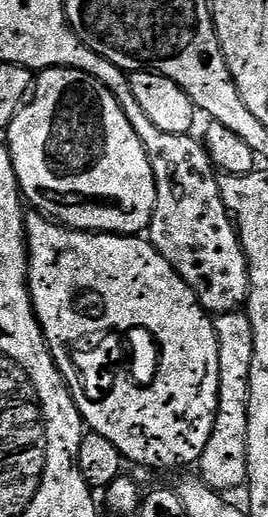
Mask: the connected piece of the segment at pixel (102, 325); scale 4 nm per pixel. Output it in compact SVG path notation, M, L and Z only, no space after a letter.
M33 213L25 220L25 234L27 236L27 250L29 252L29 296L33 298L33 308L37 313L37 320L41 326L41 332L45 335L45 340L49 346L49 352L53 355L55 365L59 373L65 378L65 383L69 387L71 397L79 409L82 419L85 420L85 426L89 431L99 433L119 449L126 460L133 463L142 463L145 467L185 467L188 463L196 464L200 460L203 449L207 449L207 441L211 441L211 429L215 429L215 417L219 409L219 341L213 328L213 319L210 312L201 306L201 302L195 297L195 293L175 273L175 269L169 262L162 257L157 250L153 248L148 238L138 237L136 235L108 235L106 231L74 231L71 227L63 227L60 223L40 214Z

